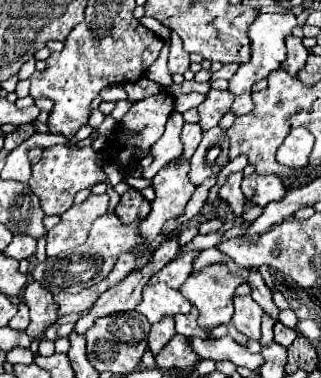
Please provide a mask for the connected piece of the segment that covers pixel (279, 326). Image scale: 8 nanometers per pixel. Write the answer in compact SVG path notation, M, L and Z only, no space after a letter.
M275 323L275 343L279 343L279 345L283 345L283 347L289 347L291 343L293 343L293 339L297 337L297 333L293 331L293 329L289 329L289 327L285 327L283 323Z

